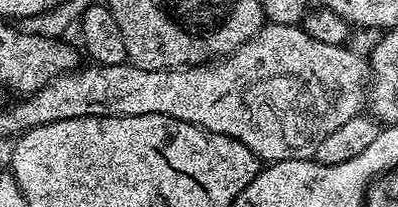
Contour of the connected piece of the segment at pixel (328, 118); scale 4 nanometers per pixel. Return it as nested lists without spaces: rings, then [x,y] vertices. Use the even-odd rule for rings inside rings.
[[[270,22],[258,27],[254,42],[250,42],[250,45],[246,46],[246,49],[242,50],[237,58],[234,58],[234,62],[229,62],[226,66],[213,67],[210,75],[202,75],[195,66],[183,66],[180,70],[141,70],[139,66],[133,64],[121,66],[90,64],[87,65],[87,70],[79,68],[70,71],[68,74],[62,74],[50,81],[43,90],[30,96],[30,106],[26,106],[26,110],[18,110],[18,126],[23,126],[25,130],[31,130],[33,126],[43,126],[69,118],[119,118],[120,116],[144,116],[145,114],[172,116],[182,122],[182,114],[184,116],[194,114],[186,106],[192,104],[192,108],[194,108],[194,104],[198,104],[198,102],[202,104],[202,116],[196,116],[196,118],[204,118],[204,122],[208,124],[214,118],[212,110],[218,112],[224,106],[234,108],[234,104],[222,102],[222,100],[226,100],[224,90],[230,90],[230,86],[238,84],[236,78],[240,76],[240,72],[244,68],[252,68],[258,60],[268,62],[268,66],[270,64],[274,66],[276,60],[288,62],[288,68],[292,70],[292,74],[298,76],[298,86],[302,86],[302,92],[308,94],[308,90],[310,90],[310,96],[300,96],[296,104],[294,102],[282,102],[282,98],[278,96],[276,100],[272,98],[272,102],[268,100],[268,106],[264,106],[262,110],[248,110],[246,108],[244,114],[220,115],[226,122],[224,134],[240,140],[240,144],[247,146],[263,163],[273,164],[284,160],[296,160],[296,154],[299,154],[302,158],[313,159],[316,148],[320,148],[320,143],[329,134],[336,132],[336,128],[340,128],[340,124],[352,120],[352,116],[363,113],[364,103],[368,98],[368,62],[365,57],[356,55],[347,45],[337,46],[336,44],[323,44],[321,40],[312,40],[312,36],[308,36],[308,32],[304,32],[301,25],[285,26],[284,24]],[[196,80],[200,82],[200,88],[204,88],[208,84],[206,92],[212,92],[212,94],[186,94],[186,92],[194,90],[192,82],[196,82]]]

